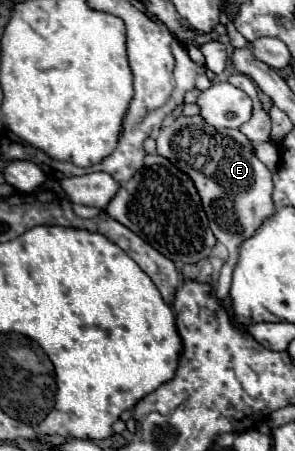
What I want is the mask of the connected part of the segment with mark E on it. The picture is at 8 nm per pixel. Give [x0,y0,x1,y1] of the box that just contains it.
[155,114,275,304]

